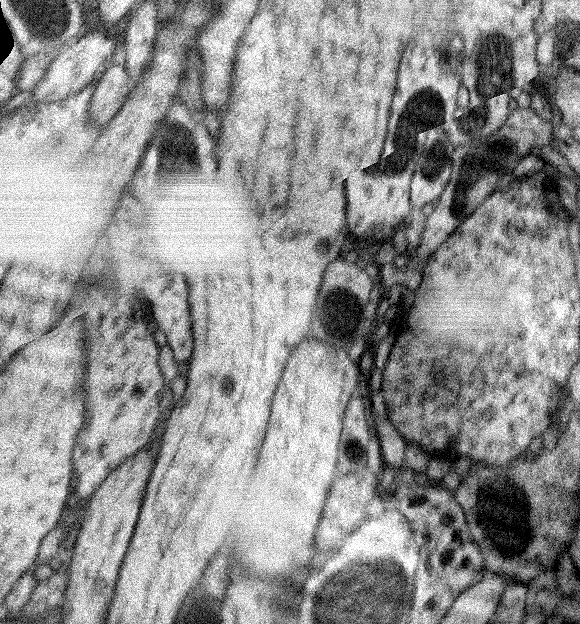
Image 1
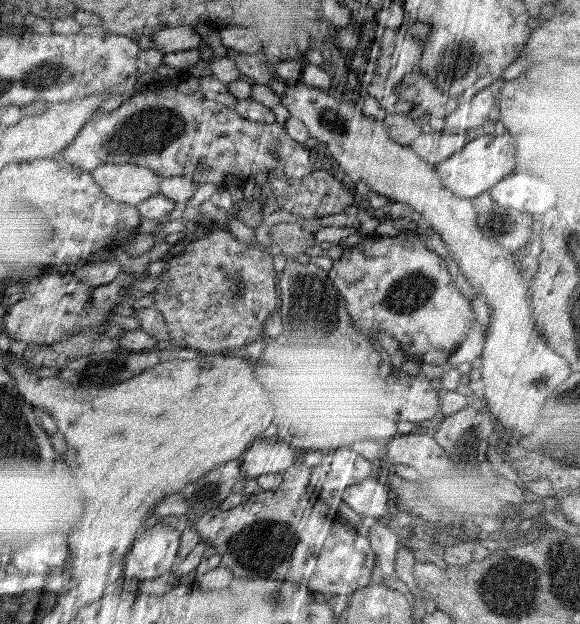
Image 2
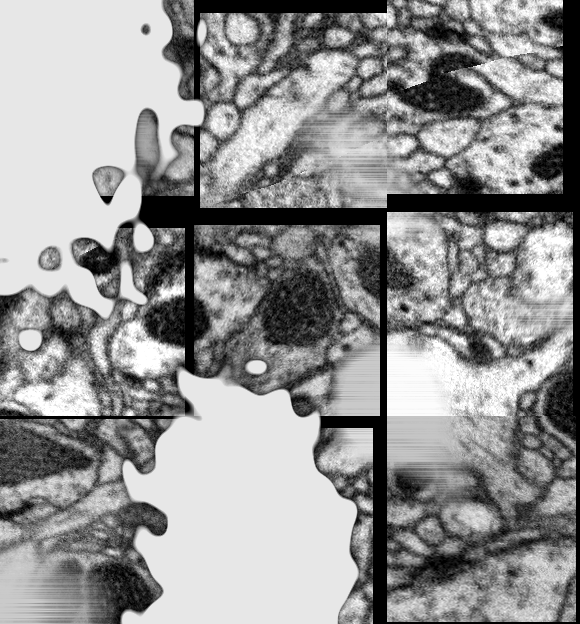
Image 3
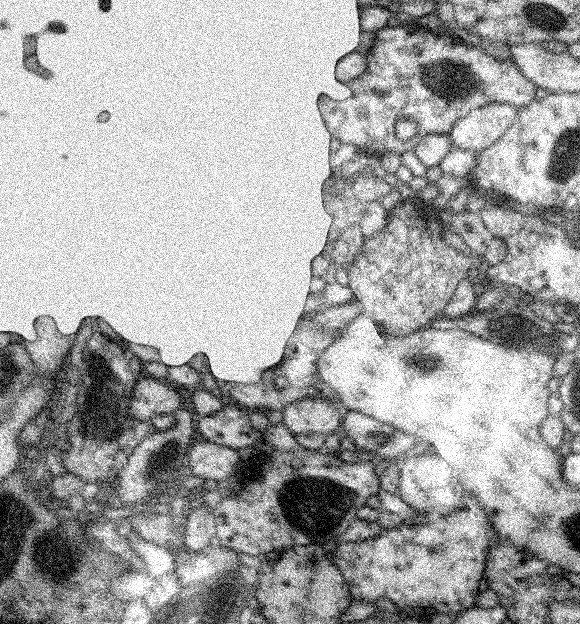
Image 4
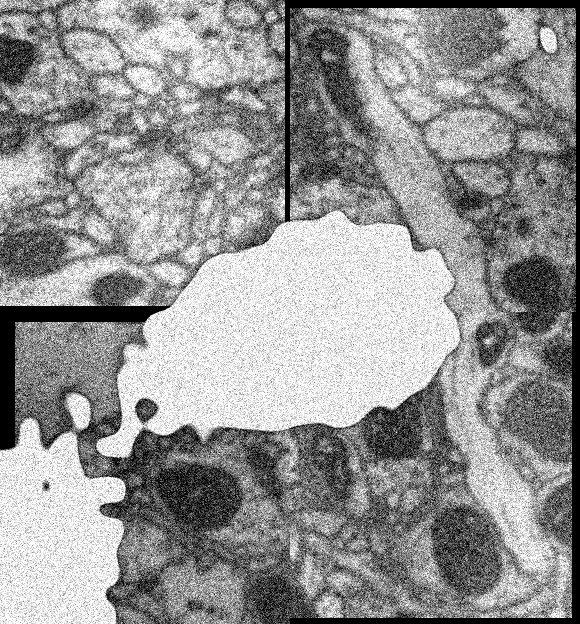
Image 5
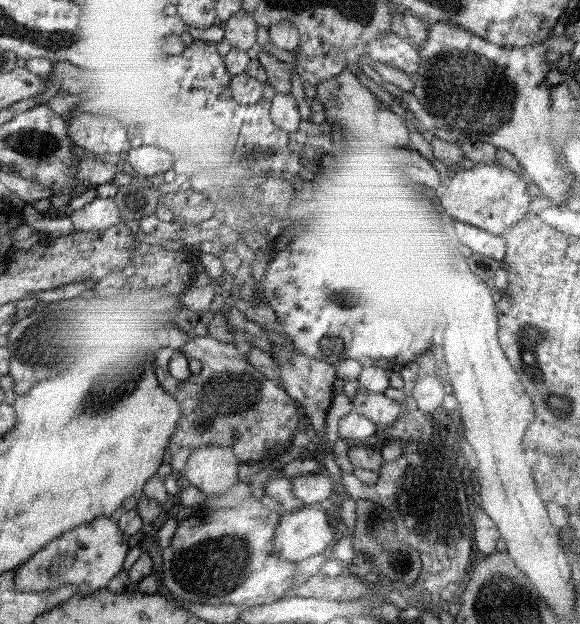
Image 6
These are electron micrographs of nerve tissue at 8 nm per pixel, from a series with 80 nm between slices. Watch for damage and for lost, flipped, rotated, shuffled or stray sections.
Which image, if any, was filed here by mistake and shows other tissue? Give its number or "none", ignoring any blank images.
1

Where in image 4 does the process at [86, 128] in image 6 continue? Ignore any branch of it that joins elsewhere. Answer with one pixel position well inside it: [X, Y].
[477, 131]

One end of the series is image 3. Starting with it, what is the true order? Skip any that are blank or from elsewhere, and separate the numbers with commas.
3, 2, 4, 5, 6

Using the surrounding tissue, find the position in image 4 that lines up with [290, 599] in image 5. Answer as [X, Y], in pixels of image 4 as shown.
[188, 601]

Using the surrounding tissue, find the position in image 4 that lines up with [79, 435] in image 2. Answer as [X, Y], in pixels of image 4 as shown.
[531, 381]

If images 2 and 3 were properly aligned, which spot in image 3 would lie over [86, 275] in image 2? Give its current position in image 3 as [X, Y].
[515, 233]

